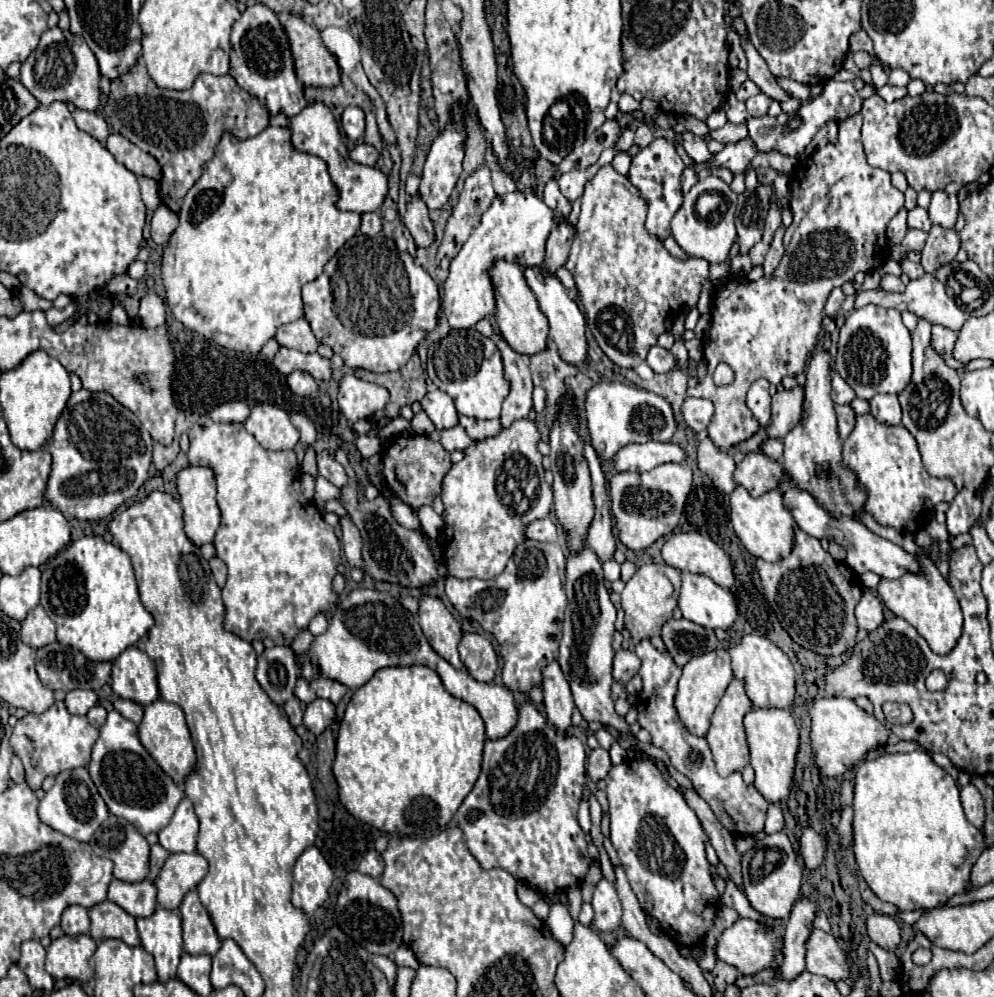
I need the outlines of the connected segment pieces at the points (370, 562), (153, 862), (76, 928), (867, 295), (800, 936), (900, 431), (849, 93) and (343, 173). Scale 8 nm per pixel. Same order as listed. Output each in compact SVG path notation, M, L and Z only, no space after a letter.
M344 450L336 452L336 460L346 468L348 482L346 486L340 488L340 502L352 516L352 522L358 526L360 536L362 536L362 560L364 560L364 574L372 576L374 580L382 582L392 582L400 584L404 588L422 588L422 586L432 586L438 582L438 570L436 570L436 560L432 556L432 550L428 548L424 536L420 530L410 530L404 528L402 524L396 522L392 516L390 504L382 498L376 496L374 500L366 500L364 490L356 478L354 468L348 462L348 456Z
M154 844L152 846L152 852L150 852L150 874L148 874L150 880L154 880L158 876L160 868L164 866L164 862L166 862L168 856L170 856L170 852L164 850L160 844Z
M68 906L62 914L62 930L66 936L78 936L78 934L88 934L90 928L90 918L88 910L82 906Z
M952 262L952 264L946 264L942 266L940 270L936 270L934 274L924 274L916 280L910 280L910 284L906 286L906 290L902 294L892 294L892 292L884 292L882 288L876 288L876 290L866 290L866 292L860 292L856 296L856 304L854 308L862 308L866 304L878 304L878 306L884 306L884 308L896 308L898 312L904 312L904 310L910 310L914 312L918 318L924 318L932 324L942 324L954 332L958 332L962 328L962 324L972 316L972 312L968 310L962 310L956 300L952 296L948 296L946 292L946 282L948 282L948 276L954 274L954 270L958 268L958 262Z
M804 898L798 900L790 912L782 940L784 960L780 964L780 974L784 980L794 980L804 970L804 940L808 938L808 926L812 924L816 910L818 906Z
M858 414L856 416L854 430L842 442L842 464L856 474L860 486L866 492L864 510L878 524L892 526L892 528L896 528L902 534L914 534L920 528L924 528L930 522L930 518L932 518L932 508L938 502L950 502L956 496L956 488L954 488L952 480L934 478L934 476L930 476L924 470L922 460L920 460L920 452L918 452L918 446L916 446L916 440L902 424L886 426L886 424L880 424L872 414Z
M828 80L822 88L822 94L818 94L816 98L802 102L802 106L792 112L792 114L780 114L776 118L772 116L760 116L760 118L750 118L746 122L748 126L748 134L750 138L756 142L758 150L772 150L778 148L782 154L786 156L794 156L794 158L802 158L804 148L810 144L810 140L814 138L814 134L830 120L834 122L844 122L848 116L860 112L862 108L862 98L858 96L858 90L854 88L852 82L836 82L836 80Z
M312 102L298 116L290 118L290 132L292 132L292 146L296 150L314 154L328 164L328 172L338 190L338 202L336 202L338 210L354 210L358 214L364 214L364 212L374 212L382 206L388 192L386 176L374 166L362 166L350 160L338 124L326 104Z

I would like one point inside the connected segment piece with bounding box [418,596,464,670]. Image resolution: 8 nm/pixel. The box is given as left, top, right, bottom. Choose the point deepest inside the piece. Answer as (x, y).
(443, 631)

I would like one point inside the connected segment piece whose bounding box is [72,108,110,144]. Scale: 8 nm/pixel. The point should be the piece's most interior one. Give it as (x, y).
(91, 122)

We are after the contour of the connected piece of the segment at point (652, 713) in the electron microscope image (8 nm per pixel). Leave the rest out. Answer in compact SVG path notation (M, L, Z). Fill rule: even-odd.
M640 640L634 652L642 662L638 670L642 678L642 694L636 704L638 722L642 728L646 728L652 734L652 744L662 748L668 754L672 766L692 780L696 792L710 804L712 812L734 836L756 836L758 832L762 832L766 808L768 808L768 802L764 800L764 796L756 790L754 784L746 784L740 772L726 776L726 778L720 776L714 768L714 760L712 760L708 742L700 736L690 734L680 722L680 718L676 716L674 694L676 694L676 684L678 684L682 670L676 666L676 662L672 660L668 652L656 650L650 644L650 640Z

